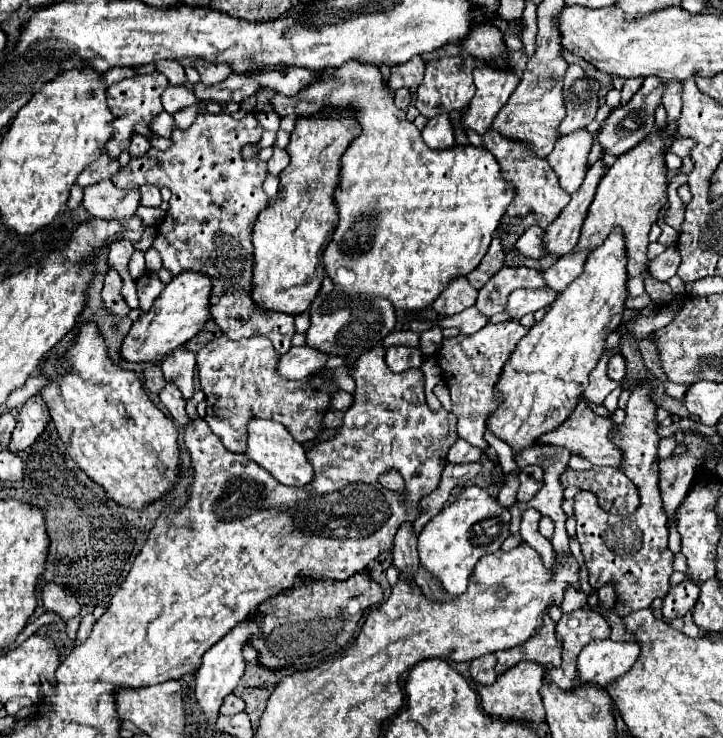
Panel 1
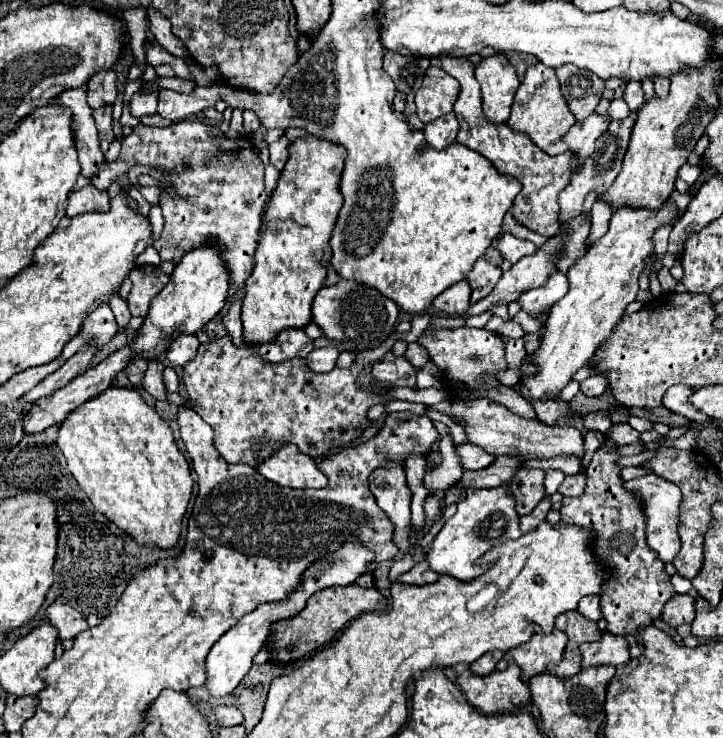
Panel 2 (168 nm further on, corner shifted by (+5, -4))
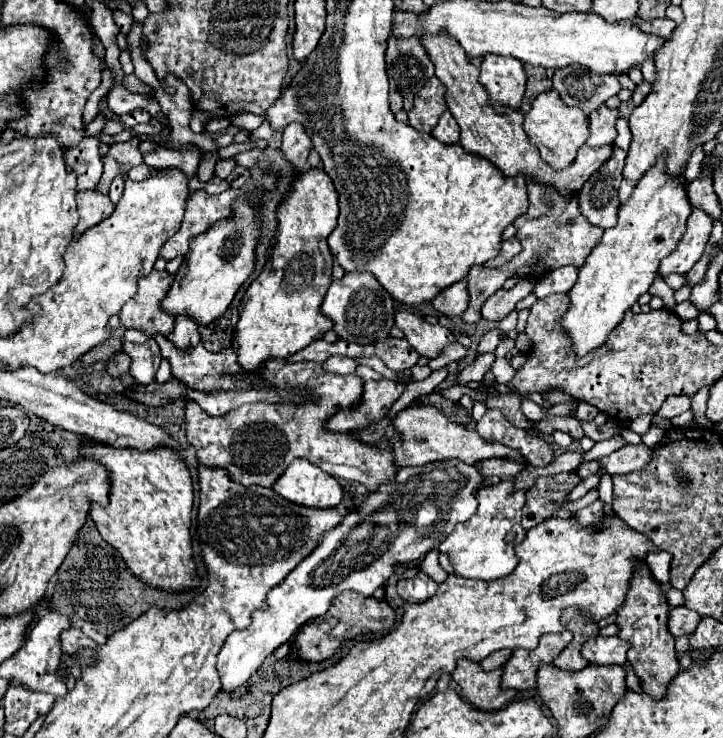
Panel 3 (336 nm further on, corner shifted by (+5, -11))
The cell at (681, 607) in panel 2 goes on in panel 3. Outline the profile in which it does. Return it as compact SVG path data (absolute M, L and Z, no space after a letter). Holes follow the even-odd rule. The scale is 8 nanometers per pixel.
M685 606L671 608L671 612L669 612L669 632L675 638L683 636L683 634L691 634L699 622L701 622L701 616Z

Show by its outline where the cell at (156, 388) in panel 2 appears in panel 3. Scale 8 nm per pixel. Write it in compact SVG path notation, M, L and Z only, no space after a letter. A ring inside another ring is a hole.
M127 328L123 336L123 352L133 360L129 374L143 386L151 384L155 380L159 362L163 360L157 342L141 330Z

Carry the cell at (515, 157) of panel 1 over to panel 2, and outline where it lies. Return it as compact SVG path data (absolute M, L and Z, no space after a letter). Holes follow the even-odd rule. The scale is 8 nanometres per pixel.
M441 57L441 67L449 75L453 75L461 85L459 97L453 107L453 111L459 119L459 125L461 125L457 141L461 145L481 153L483 157L487 157L495 165L497 171L501 171L505 175L513 175L523 185L521 193L513 201L515 221L547 239L553 237L559 231L559 199L557 197L559 197L561 189L565 189L565 185L569 183L573 169L577 169L577 163L579 163L577 153L567 151L567 153L551 157L551 155L543 153L529 139L527 133L519 133L519 131L511 129L507 123L489 123L481 109L481 89L475 79L475 73L473 73L475 65L469 59Z

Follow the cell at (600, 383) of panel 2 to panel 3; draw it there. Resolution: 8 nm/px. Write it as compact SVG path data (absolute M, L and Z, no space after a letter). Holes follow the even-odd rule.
M579 400L579 402L577 402L577 418L579 418L579 420L591 422L597 414L599 414L597 406L593 406L593 404L585 402L585 400Z

